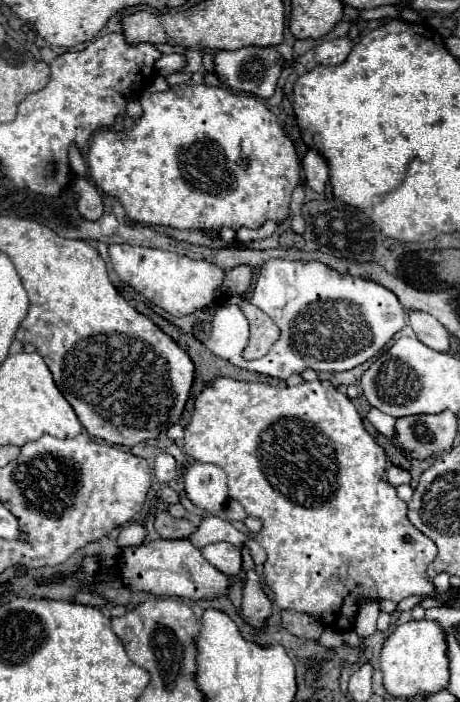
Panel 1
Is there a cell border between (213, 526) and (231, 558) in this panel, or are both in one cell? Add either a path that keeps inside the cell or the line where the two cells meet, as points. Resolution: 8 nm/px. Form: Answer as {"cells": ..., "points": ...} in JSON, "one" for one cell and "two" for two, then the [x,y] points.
{"cells":"two","points":[[201,550],[203,547],[206,547],[207,545],[220,542],[232,543],[233,545],[240,547],[242,550]]}

